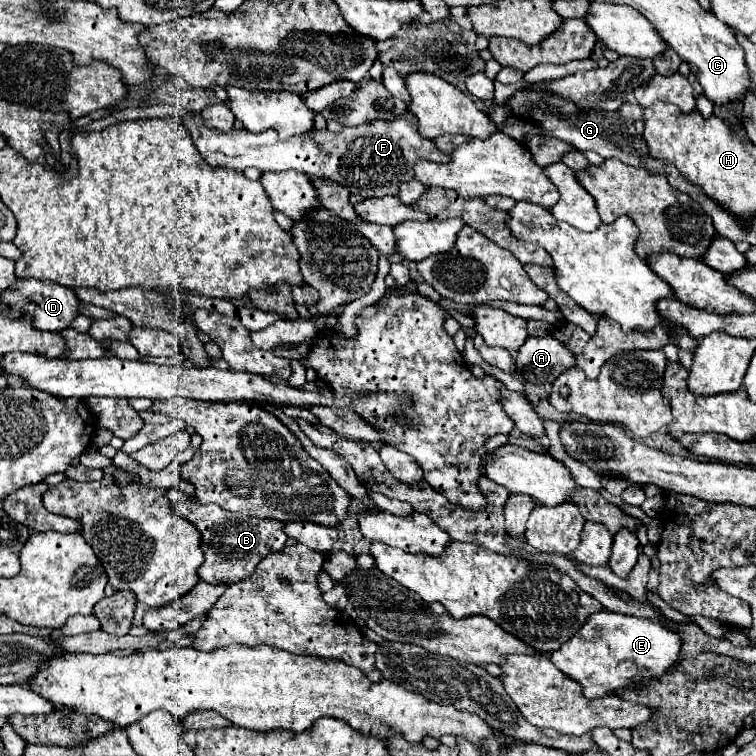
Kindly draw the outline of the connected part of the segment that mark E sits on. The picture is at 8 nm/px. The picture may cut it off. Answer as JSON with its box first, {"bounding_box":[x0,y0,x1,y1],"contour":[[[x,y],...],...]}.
{"bounding_box":[550,609,680,699],"contour":[[[608,609],[598,611],[588,619],[588,623],[552,653],[550,661],[570,679],[576,679],[584,687],[588,699],[608,695],[620,687],[632,687],[644,679],[664,675],[672,665],[676,665],[680,655],[680,637],[648,619],[612,613]]]}

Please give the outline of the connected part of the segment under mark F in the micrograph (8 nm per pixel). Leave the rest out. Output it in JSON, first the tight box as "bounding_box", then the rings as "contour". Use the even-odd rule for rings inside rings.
{"bounding_box":[184,113,434,197],"contour":[[[404,113],[392,121],[372,121],[358,127],[342,127],[340,133],[328,129],[314,129],[290,139],[280,139],[274,129],[252,133],[234,129],[230,133],[204,127],[200,115],[184,117],[196,149],[212,165],[226,165],[238,171],[256,167],[260,171],[288,171],[294,169],[308,177],[328,177],[344,185],[352,195],[384,197],[396,195],[400,183],[412,179],[412,163],[418,157],[434,155],[434,145],[428,143],[416,127],[416,117]],[[426,141],[426,143],[424,143]],[[430,149],[430,151],[428,151]]]}

